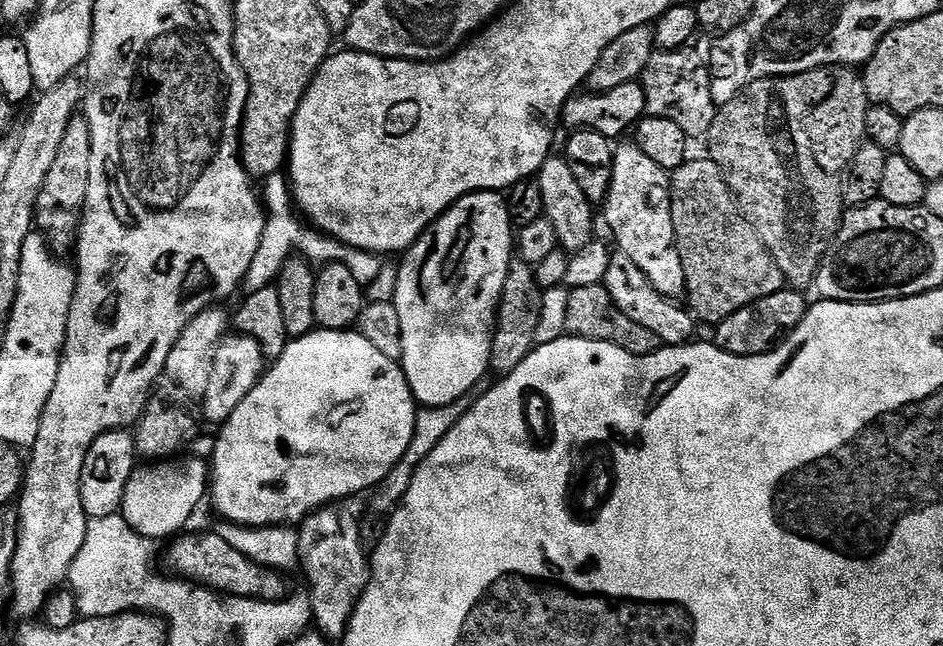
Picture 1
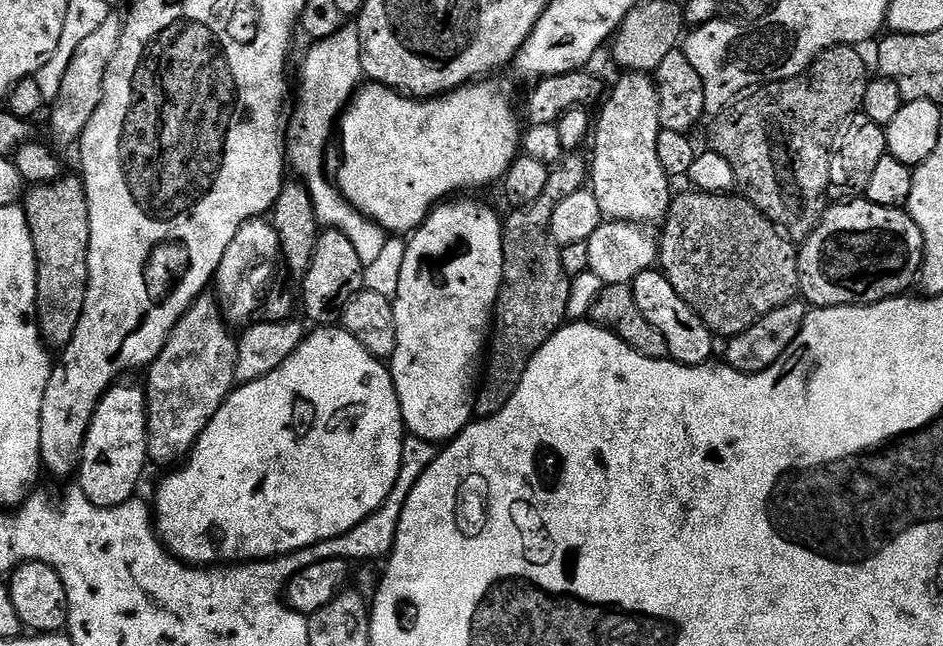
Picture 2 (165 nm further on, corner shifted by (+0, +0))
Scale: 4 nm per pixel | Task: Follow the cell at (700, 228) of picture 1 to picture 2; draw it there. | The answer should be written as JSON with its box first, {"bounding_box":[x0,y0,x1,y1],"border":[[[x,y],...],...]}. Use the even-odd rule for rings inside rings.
{"bounding_box":[658,190,800,338],"border":[[[687,190],[675,197],[663,221],[664,233],[658,236],[658,268],[664,277],[678,290],[682,302],[702,318],[704,325],[712,331],[713,337],[731,338],[750,330],[754,322],[766,318],[770,310],[786,306],[800,296],[800,279],[798,278],[797,245],[781,232],[780,227],[762,210],[753,206],[740,194],[721,194],[718,192],[701,192]]]}

